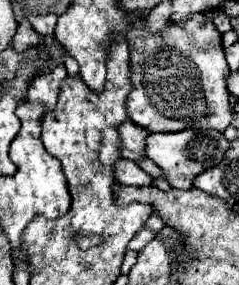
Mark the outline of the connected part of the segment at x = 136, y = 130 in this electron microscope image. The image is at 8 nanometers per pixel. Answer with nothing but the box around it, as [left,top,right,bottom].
[120,121,148,161]

